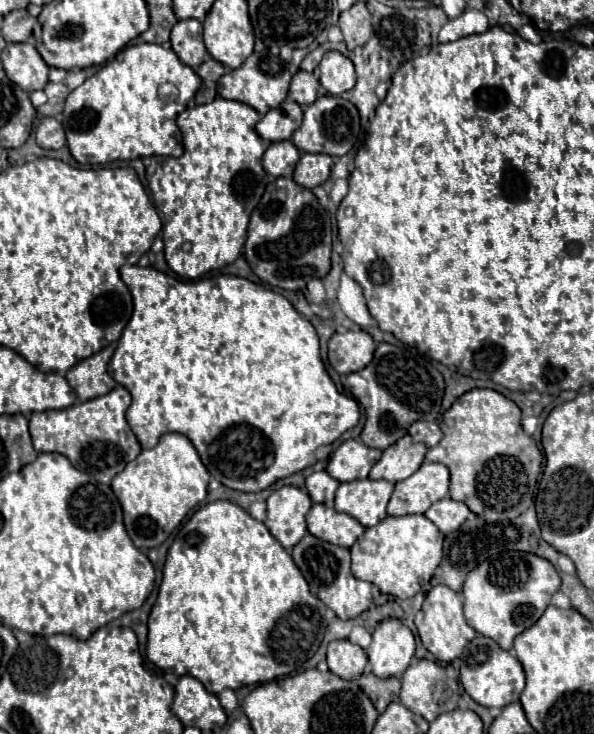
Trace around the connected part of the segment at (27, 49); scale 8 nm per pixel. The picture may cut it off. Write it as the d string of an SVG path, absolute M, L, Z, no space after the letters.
M9 43L3 49L1 63L7 77L27 93L43 89L49 81L49 65L29 43Z

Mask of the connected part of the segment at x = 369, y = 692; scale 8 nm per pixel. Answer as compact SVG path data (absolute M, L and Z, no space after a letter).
M363 673L363 675L359 677L359 687L361 687L361 691L365 691L365 695L373 701L375 709L377 709L379 713L383 713L389 703L393 703L393 701L399 699L401 683L399 683L399 679L395 679L395 677L379 679L379 677L375 677L373 673Z

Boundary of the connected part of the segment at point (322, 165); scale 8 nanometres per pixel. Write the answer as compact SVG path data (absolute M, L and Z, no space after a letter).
M303 153L297 167L295 167L295 173L293 173L293 179L301 185L301 187L307 187L307 189L313 189L317 185L323 185L329 175L331 175L331 165L333 165L333 159L329 155L313 155L313 153Z

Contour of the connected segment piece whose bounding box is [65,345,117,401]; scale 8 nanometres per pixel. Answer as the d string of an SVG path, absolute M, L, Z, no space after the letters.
M109 345L101 349L97 355L83 359L81 363L77 363L67 371L65 377L73 387L73 391L77 393L79 401L89 401L99 395L105 395L117 385L113 377L107 373L107 365L113 357L113 351L115 351L115 345Z

